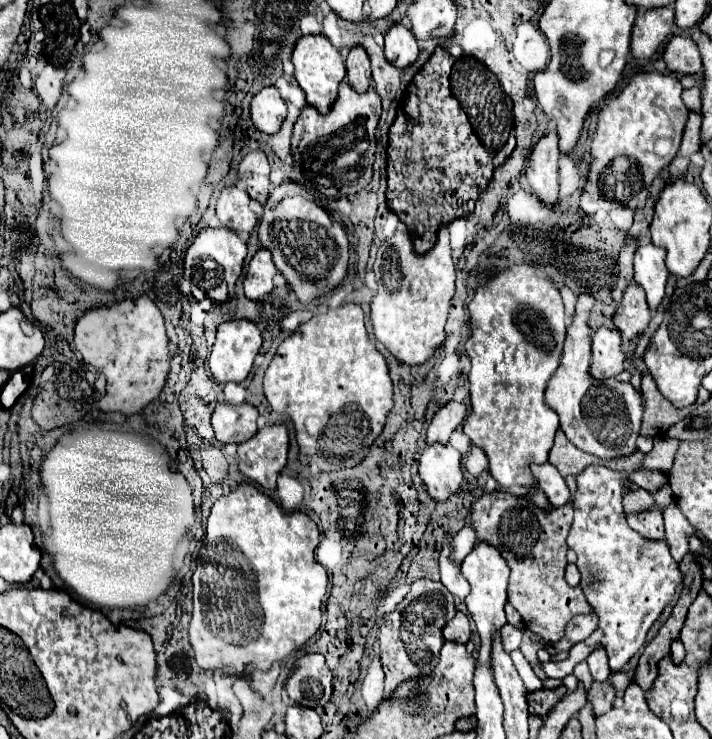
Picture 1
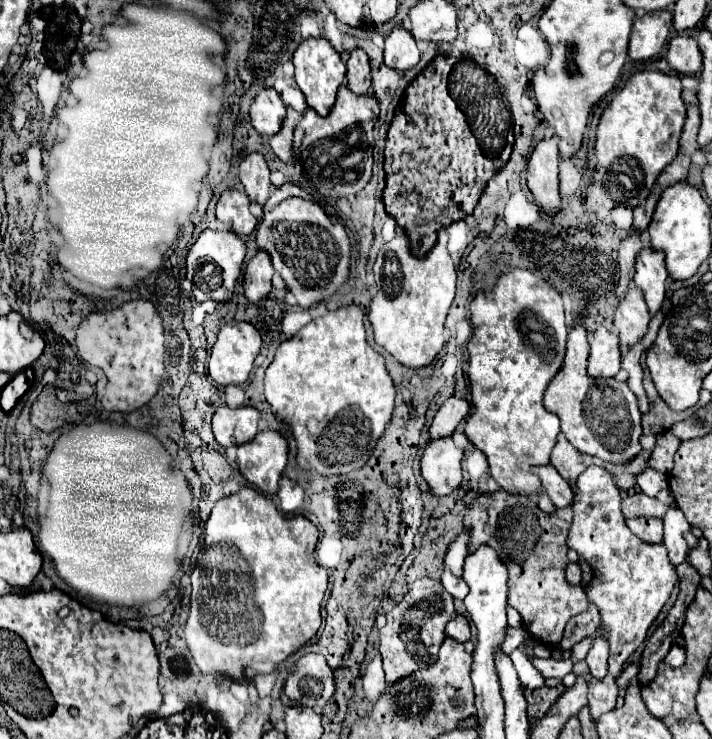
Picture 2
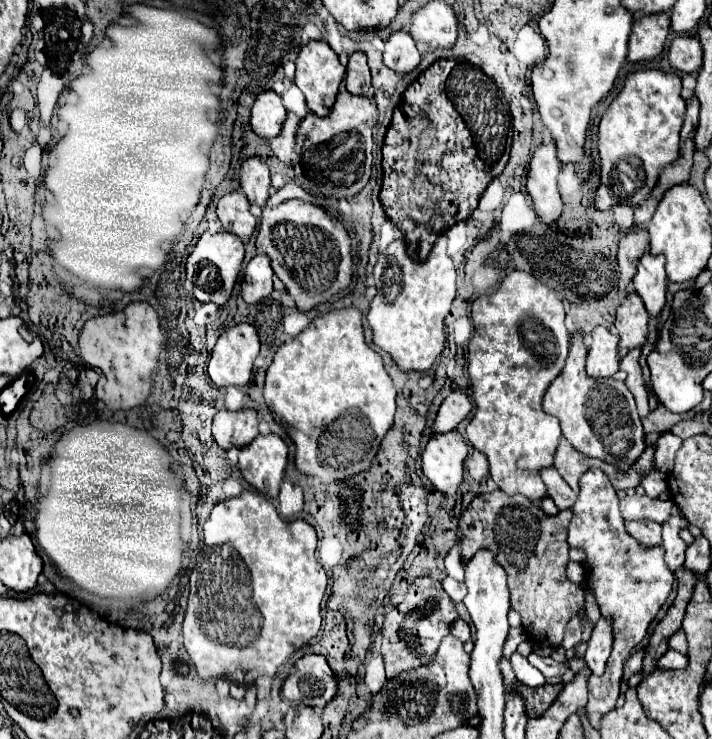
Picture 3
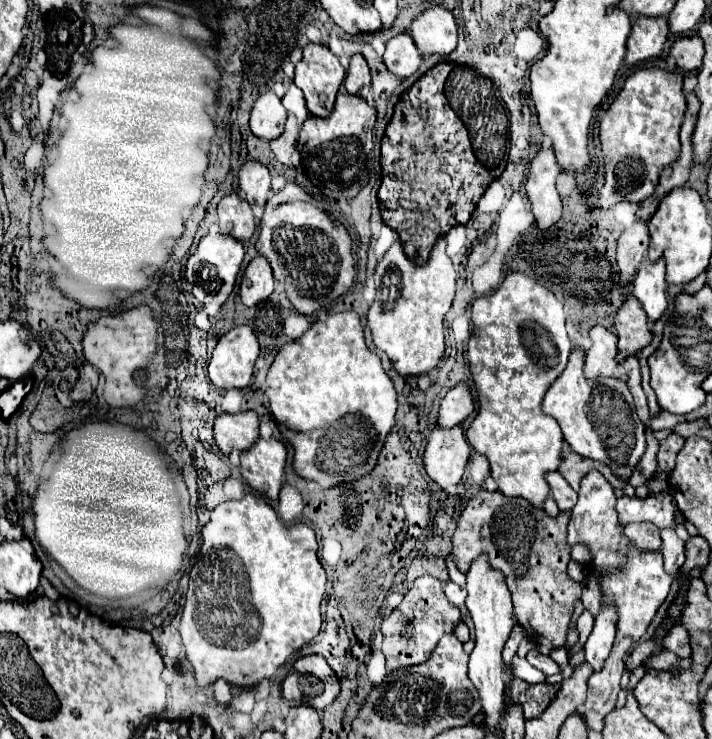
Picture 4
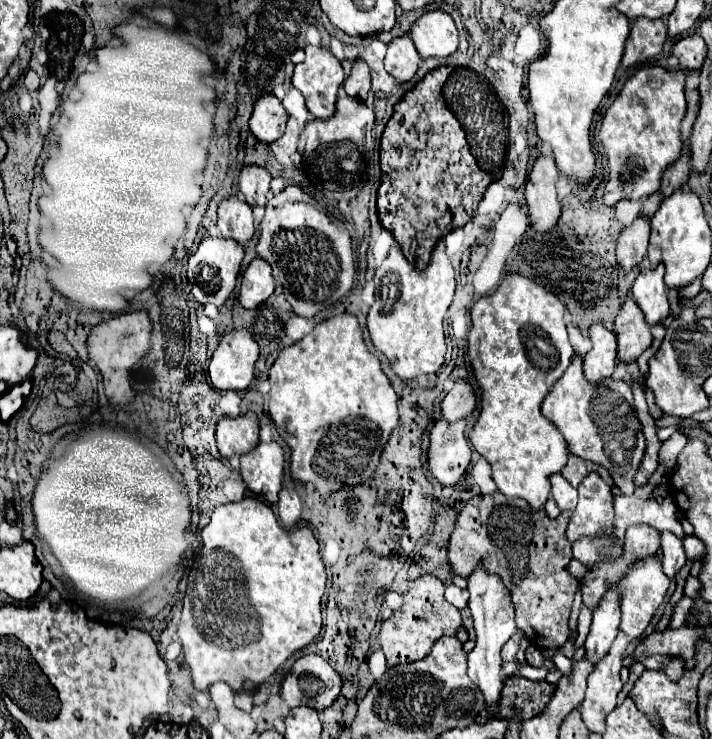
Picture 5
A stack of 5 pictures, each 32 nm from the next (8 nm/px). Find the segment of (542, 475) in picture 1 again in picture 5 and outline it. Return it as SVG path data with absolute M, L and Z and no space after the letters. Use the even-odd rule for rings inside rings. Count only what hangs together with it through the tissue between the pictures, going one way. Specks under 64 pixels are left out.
M552 474L550 478L552 484L552 494L560 510L574 510L578 502L578 492L570 486L570 482L562 474Z

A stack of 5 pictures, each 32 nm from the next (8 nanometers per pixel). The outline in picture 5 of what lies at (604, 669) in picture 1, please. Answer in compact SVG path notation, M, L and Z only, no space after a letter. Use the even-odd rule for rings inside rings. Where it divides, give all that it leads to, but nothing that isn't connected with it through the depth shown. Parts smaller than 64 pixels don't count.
M610 590L608 594L604 594L598 608L594 610L592 628L590 628L590 634L584 644L586 656L588 656L588 660L592 660L594 666L606 656L606 652L610 650L610 646L618 634L620 608L618 608L616 598L618 598L618 594Z

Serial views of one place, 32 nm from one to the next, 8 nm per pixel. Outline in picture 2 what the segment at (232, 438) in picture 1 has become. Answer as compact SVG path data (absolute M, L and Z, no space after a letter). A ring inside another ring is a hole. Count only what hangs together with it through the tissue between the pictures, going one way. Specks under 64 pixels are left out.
M220 406L212 416L212 430L220 446L244 444L258 434L258 410L252 406Z

